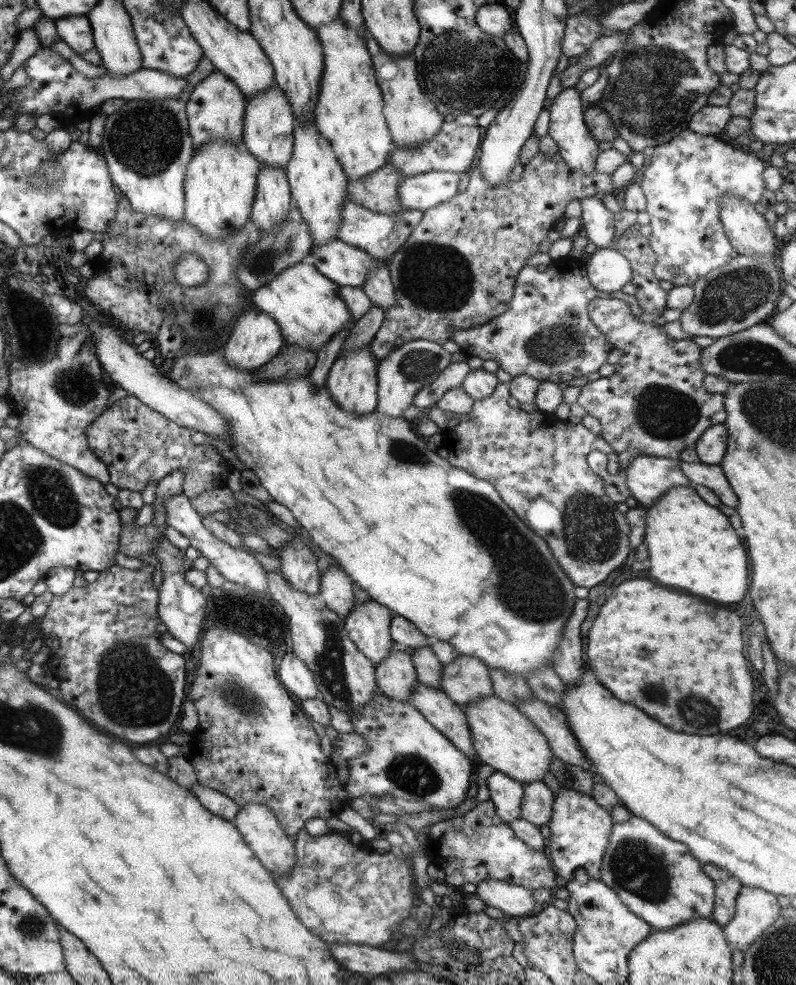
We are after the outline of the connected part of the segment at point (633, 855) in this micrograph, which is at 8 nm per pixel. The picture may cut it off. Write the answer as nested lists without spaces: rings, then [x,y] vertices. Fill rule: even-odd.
[[[632,815],[627,822],[613,826],[600,880],[653,931],[668,930],[695,918],[713,916],[715,885],[702,867],[689,846],[666,838],[650,822]]]

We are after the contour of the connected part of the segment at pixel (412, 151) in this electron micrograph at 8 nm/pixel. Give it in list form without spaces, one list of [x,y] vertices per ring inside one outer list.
[[[456,121],[445,122],[440,132],[427,140],[421,148],[397,148],[392,151],[389,162],[398,169],[403,178],[416,176],[428,171],[446,171],[469,173],[472,169],[470,164],[475,162],[476,152],[480,148],[480,126],[460,125]]]

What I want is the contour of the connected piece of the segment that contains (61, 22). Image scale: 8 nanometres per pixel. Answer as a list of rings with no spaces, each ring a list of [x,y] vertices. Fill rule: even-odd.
[[[70,16],[56,19],[58,34],[79,54],[94,50],[93,26],[85,16]]]

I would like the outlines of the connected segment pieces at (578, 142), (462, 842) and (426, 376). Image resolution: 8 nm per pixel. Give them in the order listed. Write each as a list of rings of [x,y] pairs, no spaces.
[[[574,87],[563,89],[563,91],[552,101],[550,106],[549,135],[558,145],[559,155],[564,162],[572,169],[583,172],[586,176],[595,172],[598,155],[599,142],[593,137],[584,120],[584,111],[581,101],[581,92]]]
[[[485,795],[462,817],[434,822],[423,840],[430,862],[444,870],[445,884],[458,890],[466,883],[478,886],[484,880],[505,881],[530,891],[564,886],[564,880],[554,872],[547,851],[536,851],[516,837],[510,825],[496,815],[494,803]]]
[[[413,341],[395,349],[377,367],[377,411],[386,417],[404,419],[404,411],[412,406],[418,392],[432,384],[451,363],[451,353],[431,341]]]

